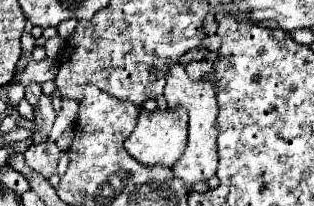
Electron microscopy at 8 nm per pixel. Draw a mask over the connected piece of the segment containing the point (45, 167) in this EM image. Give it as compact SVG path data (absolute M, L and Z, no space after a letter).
M42 141L42 143L36 143L32 145L24 157L26 157L26 163L40 175L44 175L46 179L50 175L56 173L56 165L58 165L58 159L60 159L60 149L54 141Z

